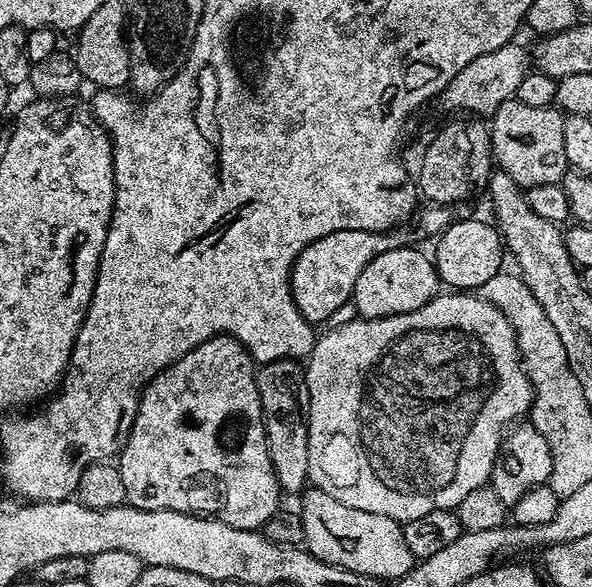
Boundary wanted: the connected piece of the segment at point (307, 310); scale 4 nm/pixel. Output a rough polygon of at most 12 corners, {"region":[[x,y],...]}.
{"region":[[336,230],[309,244],[290,293],[311,326],[332,319],[364,266],[413,230]]}

